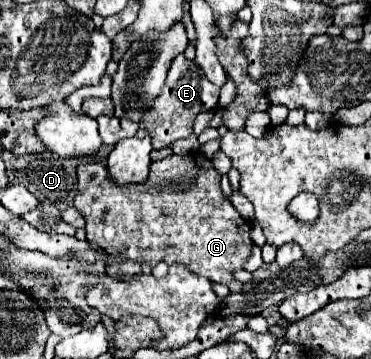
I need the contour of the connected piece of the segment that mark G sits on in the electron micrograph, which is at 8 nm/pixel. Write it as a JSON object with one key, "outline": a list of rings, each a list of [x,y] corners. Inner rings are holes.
{"outline":[[[171,155],[163,161],[151,163],[151,173],[145,183],[131,185],[115,185],[107,173],[107,161],[101,157],[83,157],[77,167],[77,195],[75,207],[83,213],[87,221],[87,239],[97,241],[107,253],[123,253],[127,259],[137,263],[145,261],[151,267],[159,261],[167,265],[185,263],[191,271],[227,285],[233,293],[243,291],[243,283],[233,275],[243,269],[245,261],[253,253],[253,241],[249,237],[251,225],[247,219],[239,215],[239,211],[231,205],[231,201],[223,195],[219,181],[221,175],[213,169],[213,163],[199,155]]]}

